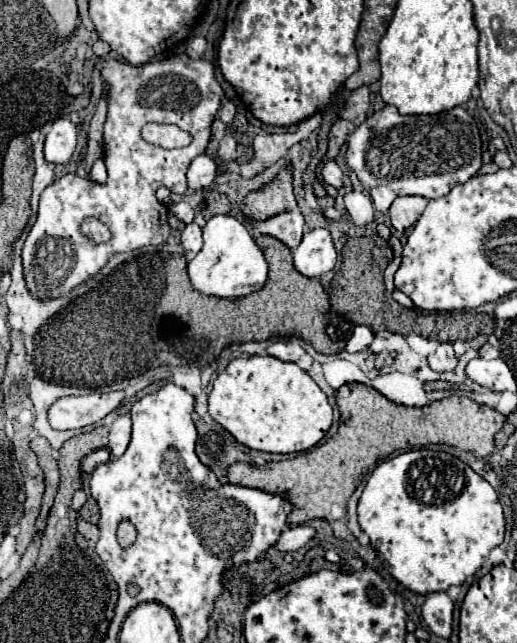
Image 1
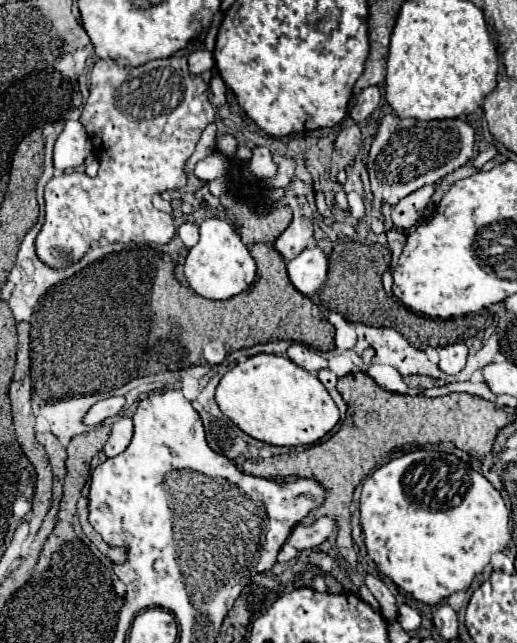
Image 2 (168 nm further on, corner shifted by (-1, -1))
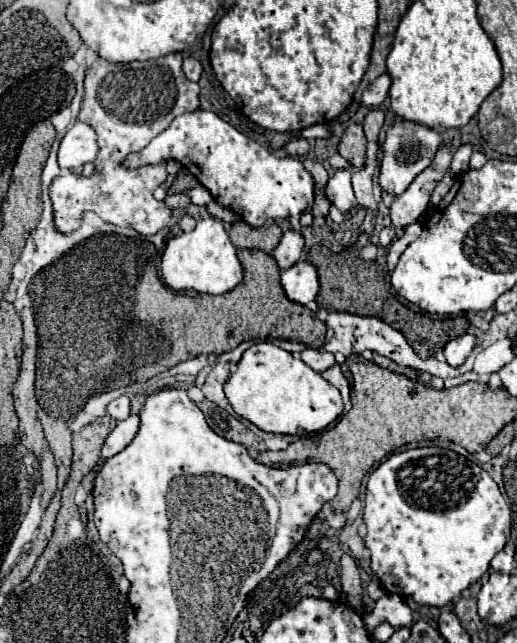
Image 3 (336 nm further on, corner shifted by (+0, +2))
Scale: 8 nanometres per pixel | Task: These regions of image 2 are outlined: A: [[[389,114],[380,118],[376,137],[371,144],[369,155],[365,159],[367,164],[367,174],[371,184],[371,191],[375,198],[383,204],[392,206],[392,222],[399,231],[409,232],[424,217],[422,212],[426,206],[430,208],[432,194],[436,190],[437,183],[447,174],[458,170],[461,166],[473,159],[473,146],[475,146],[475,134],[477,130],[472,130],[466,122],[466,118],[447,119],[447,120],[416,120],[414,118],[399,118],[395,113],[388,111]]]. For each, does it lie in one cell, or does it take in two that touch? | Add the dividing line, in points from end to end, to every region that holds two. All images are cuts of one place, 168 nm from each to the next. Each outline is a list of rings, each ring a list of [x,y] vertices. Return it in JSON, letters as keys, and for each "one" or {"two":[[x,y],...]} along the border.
{"A":{"two":[[436,184],[428,183],[418,187],[412,193],[402,197],[392,207]]}}

